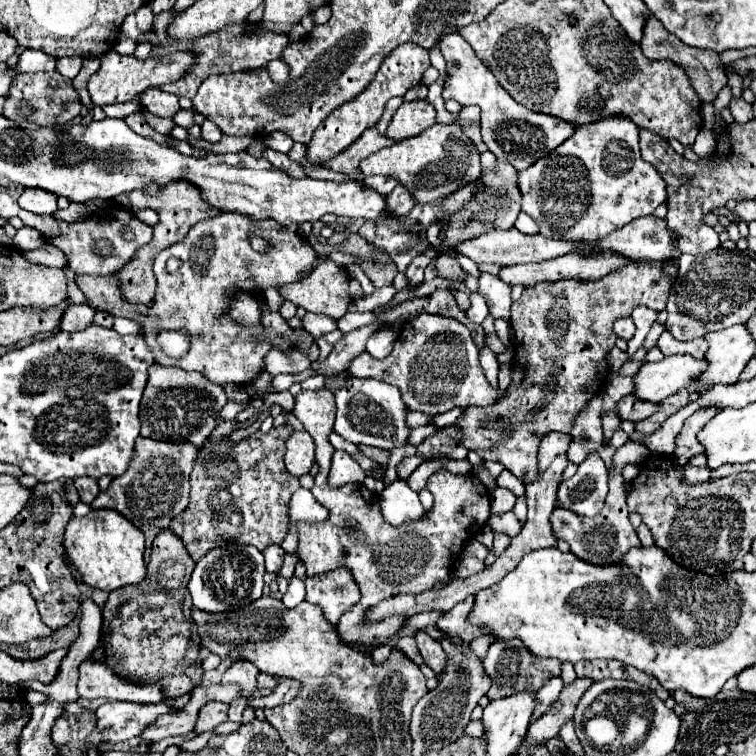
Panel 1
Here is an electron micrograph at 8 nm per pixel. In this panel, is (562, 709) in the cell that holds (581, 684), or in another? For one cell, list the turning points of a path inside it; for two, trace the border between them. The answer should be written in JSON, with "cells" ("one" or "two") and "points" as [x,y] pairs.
{"cells":"one","points":[[567,698]]}

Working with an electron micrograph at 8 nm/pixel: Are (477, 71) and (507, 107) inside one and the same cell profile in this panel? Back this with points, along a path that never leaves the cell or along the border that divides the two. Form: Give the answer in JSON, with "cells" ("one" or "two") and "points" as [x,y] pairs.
{"cells":"one","points":[[490,89]]}

